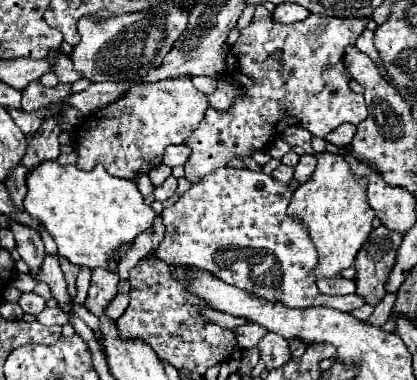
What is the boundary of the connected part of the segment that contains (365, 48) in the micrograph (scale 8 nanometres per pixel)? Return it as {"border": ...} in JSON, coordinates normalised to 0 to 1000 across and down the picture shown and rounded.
{"border":[[[875,79],[875,84],[856,100],[851,121],[856,121],[871,142],[880,142],[894,163],[909,163],[909,142],[904,142],[904,132],[894,126],[894,84],[890,84],[890,79]]]}

